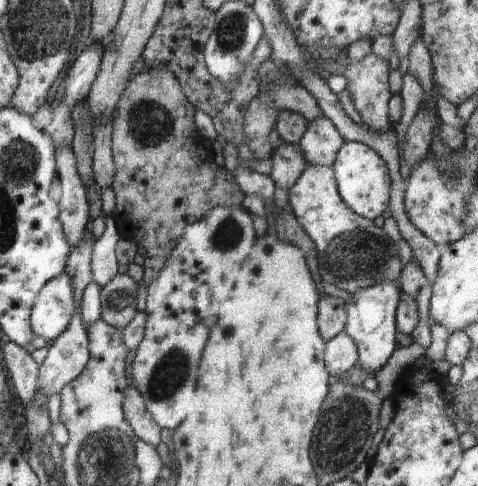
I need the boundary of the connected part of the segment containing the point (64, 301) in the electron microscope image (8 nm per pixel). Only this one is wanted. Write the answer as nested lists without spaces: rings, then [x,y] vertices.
[[[64,272],[50,280],[39,292],[31,310],[32,332],[50,344],[67,330],[74,314],[74,285]]]

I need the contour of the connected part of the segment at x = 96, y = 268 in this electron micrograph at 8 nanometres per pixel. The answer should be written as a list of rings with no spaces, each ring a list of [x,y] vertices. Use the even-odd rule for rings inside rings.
[[[104,215],[104,217],[106,217],[104,233],[95,240],[91,254],[93,281],[97,282],[101,288],[117,273],[118,264],[114,248],[120,239],[115,220],[111,216]]]

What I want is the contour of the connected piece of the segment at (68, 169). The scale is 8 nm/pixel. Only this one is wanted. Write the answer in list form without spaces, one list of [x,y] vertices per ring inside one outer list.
[[[62,145],[56,151],[59,165],[60,182],[60,220],[71,246],[84,236],[86,224],[90,220],[89,204],[85,186],[77,171],[74,151],[68,145]]]

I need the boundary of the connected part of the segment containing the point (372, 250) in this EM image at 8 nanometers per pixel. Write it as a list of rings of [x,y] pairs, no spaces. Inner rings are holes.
[[[308,164],[301,178],[288,192],[292,212],[315,241],[317,271],[322,284],[334,284],[336,288],[352,294],[383,282],[398,281],[404,265],[398,257],[394,240],[375,221],[348,208],[340,196],[332,167]]]

